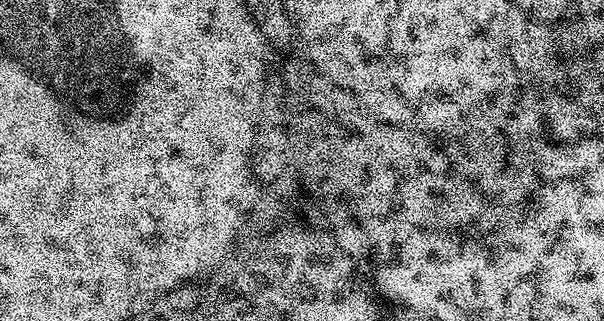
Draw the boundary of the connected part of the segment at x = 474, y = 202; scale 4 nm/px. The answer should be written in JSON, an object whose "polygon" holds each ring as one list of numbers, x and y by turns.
{"polygon":[[422,175,401,181,393,196,393,210,399,218,422,231,463,233,483,215,488,200,474,183,460,179,458,175]]}

